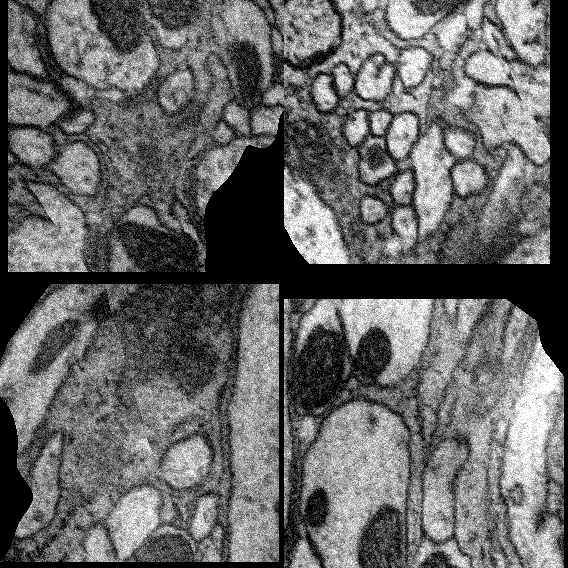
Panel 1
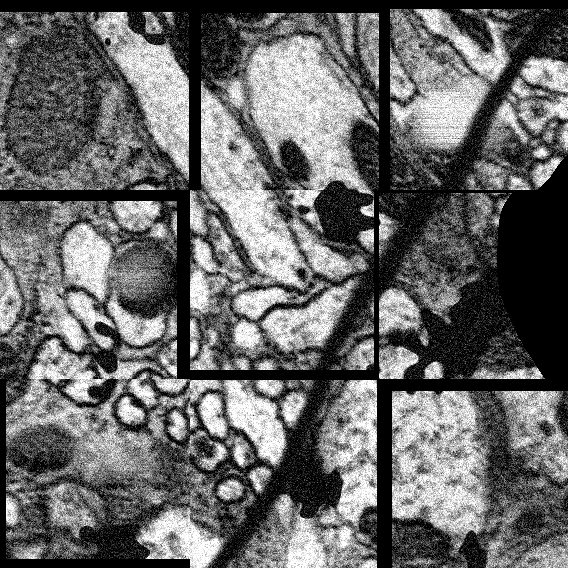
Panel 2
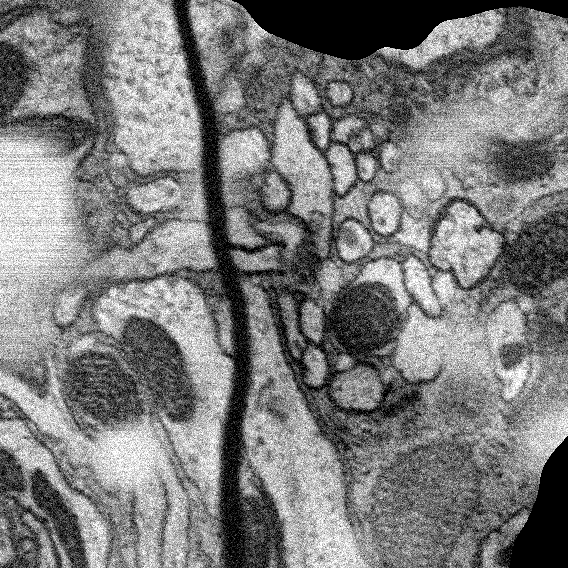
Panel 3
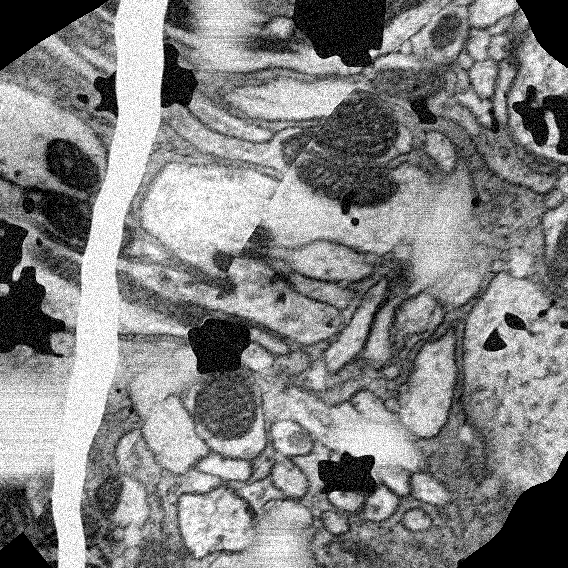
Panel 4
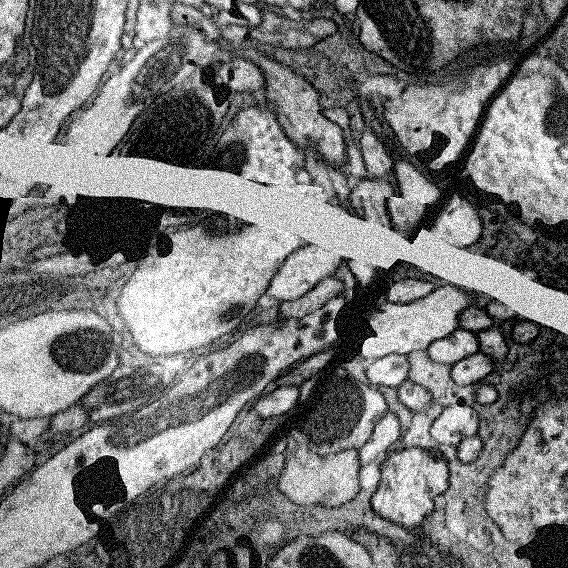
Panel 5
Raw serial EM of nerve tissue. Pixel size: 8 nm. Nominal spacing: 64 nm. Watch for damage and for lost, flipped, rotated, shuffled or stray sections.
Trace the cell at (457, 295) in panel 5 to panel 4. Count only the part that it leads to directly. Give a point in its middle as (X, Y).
(341, 428)

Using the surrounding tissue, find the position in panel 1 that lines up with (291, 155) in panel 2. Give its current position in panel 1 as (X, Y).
(316, 508)

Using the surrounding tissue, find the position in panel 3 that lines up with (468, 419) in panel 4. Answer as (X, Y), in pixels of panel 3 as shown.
(221, 112)

